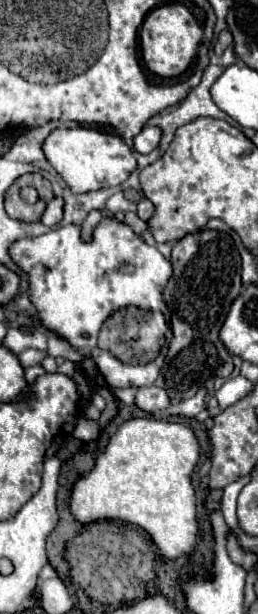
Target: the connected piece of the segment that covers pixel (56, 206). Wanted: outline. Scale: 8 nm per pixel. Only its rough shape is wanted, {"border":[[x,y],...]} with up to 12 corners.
{"border":[[62,198],[48,202],[42,224],[58,224],[62,220]]}

